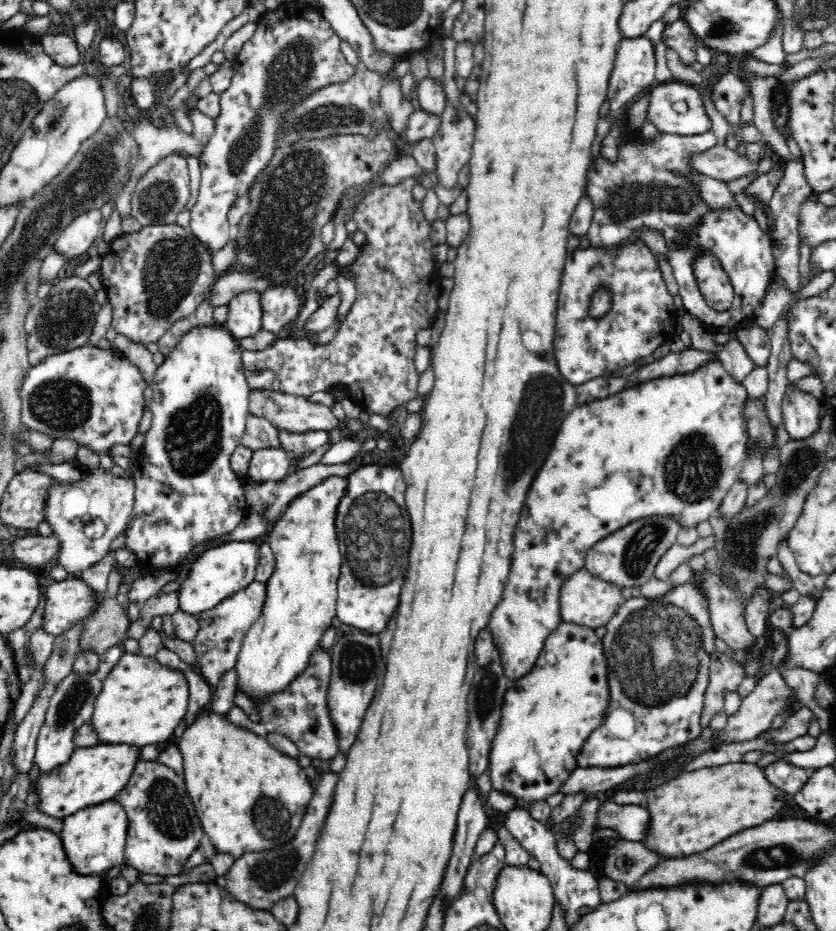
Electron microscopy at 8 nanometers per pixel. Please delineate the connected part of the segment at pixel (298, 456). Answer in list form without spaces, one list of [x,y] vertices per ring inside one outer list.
[[[280,427],[277,435],[279,447],[287,454],[292,467],[329,441],[329,431],[326,430],[292,432]]]

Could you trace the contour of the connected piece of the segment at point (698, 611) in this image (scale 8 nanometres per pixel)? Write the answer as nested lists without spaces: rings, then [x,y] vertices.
[[[694,573],[686,582],[674,585],[660,596],[631,597],[624,600],[604,625],[606,634],[601,638],[605,656],[610,702],[607,712],[622,708],[634,718],[634,734],[630,738],[618,738],[614,734],[591,734],[580,752],[579,767],[598,766],[616,768],[626,764],[636,764],[660,754],[662,750],[681,746],[696,740],[703,729],[701,718],[706,689],[710,682],[712,654],[716,650],[716,633],[710,621],[710,603],[702,591],[702,574]]]

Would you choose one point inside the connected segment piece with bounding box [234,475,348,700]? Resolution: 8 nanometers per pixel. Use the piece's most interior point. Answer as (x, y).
(302, 591)

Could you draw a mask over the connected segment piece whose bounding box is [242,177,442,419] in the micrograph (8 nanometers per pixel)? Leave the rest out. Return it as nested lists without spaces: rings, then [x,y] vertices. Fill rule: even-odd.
[[[408,177],[394,186],[377,186],[372,188],[372,190],[362,198],[361,202],[355,205],[352,212],[353,219],[356,221],[358,230],[366,234],[366,240],[360,247],[359,254],[350,262],[350,264],[352,264],[350,268],[353,270],[355,278],[357,278],[359,296],[355,304],[351,307],[351,310],[344,316],[344,320],[341,322],[334,336],[334,340],[328,342],[328,344],[310,344],[310,338],[308,338],[308,336],[306,336],[306,338],[294,338],[294,340],[288,338],[288,340],[276,340],[276,342],[266,348],[266,350],[260,352],[243,351],[242,360],[244,361],[244,372],[246,372],[246,378],[251,389],[268,389],[276,392],[286,392],[287,394],[302,396],[309,399],[314,392],[320,392],[320,390],[329,391],[336,386],[342,386],[345,396],[356,402],[361,409],[370,409],[372,413],[380,414],[380,416],[384,416],[384,418],[392,417],[392,419],[396,418],[392,415],[396,408],[416,398],[420,375],[415,367],[415,352],[416,347],[419,346],[417,344],[416,334],[418,329],[431,329],[434,324],[434,318],[439,310],[437,300],[440,295],[442,280],[437,272],[438,263],[434,259],[431,251],[434,246],[433,242],[429,239],[431,222],[424,217],[421,202],[417,202],[414,197],[412,197],[412,188],[414,184],[416,184],[416,178]]]

